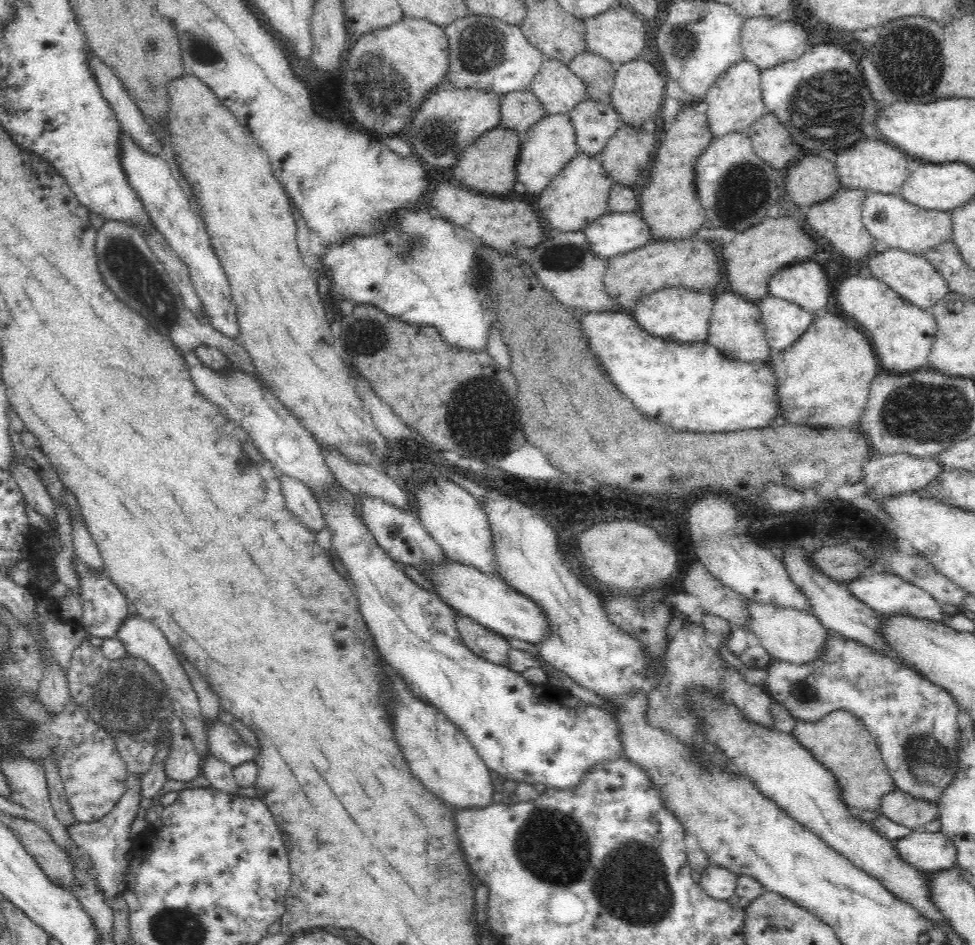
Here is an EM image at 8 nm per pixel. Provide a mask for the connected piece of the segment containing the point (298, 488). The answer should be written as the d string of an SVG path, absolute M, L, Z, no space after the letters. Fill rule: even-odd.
M292 477L282 478L281 489L287 509L311 531L319 531L326 527L322 509L303 482Z

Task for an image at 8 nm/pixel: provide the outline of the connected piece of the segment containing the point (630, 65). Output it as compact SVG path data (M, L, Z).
M638 58L624 64L617 65L617 73L614 79L609 101L614 110L620 114L622 122L631 126L642 126L646 120L652 121L660 112L665 93L665 76L650 65L646 59Z

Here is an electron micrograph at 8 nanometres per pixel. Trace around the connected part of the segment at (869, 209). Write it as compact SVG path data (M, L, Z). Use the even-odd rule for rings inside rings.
M865 191L861 212L864 228L876 239L886 242L888 248L901 248L908 254L920 254L941 242L951 240L953 224L950 211L924 210L906 202L899 194Z

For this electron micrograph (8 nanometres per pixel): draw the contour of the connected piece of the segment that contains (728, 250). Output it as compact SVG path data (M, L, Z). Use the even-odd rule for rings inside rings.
M792 215L765 219L737 232L733 241L723 245L721 262L724 264L723 273L726 274L728 290L749 302L760 302L769 295L767 286L774 274L788 265L802 263L807 258L812 259L814 251L816 241Z

